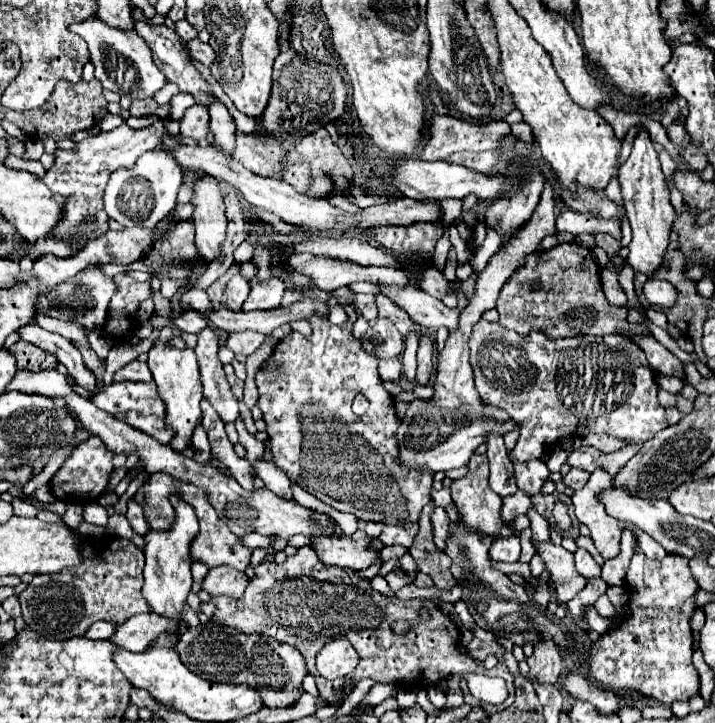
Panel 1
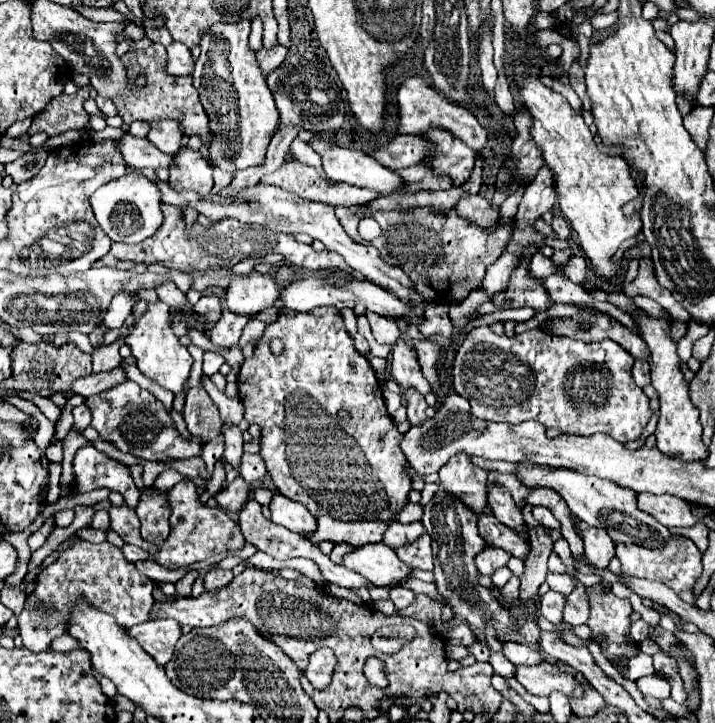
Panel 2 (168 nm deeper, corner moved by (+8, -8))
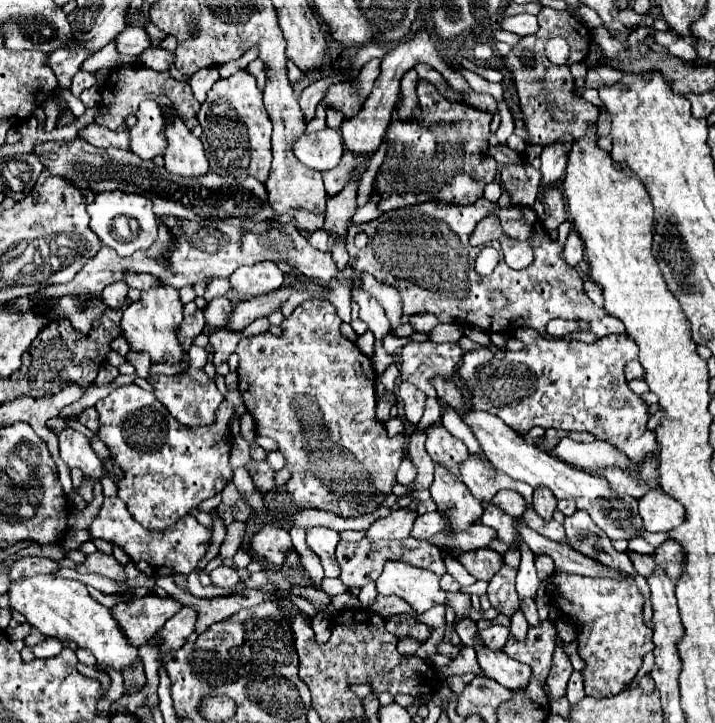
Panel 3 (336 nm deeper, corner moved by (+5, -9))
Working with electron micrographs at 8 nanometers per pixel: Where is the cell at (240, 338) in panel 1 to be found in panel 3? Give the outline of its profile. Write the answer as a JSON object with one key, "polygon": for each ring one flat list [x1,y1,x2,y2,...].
{"polygon":[[223,295,223,297,211,299,211,301,207,303,207,307,203,309,207,325,213,327,213,329,223,329,223,327,227,325,229,317,231,317,231,309,233,309,233,305,231,305,229,297]]}

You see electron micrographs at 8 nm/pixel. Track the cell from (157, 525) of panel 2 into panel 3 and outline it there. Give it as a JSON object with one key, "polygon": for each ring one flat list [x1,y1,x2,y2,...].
{"polygon":[[135,383,123,385,109,393,95,405,101,427,99,439,109,447,111,457,121,465,121,479,117,481,117,495,125,501,131,517,143,527,163,531,201,501,217,495,233,481,229,465,229,451,233,435,229,429,235,405,223,401,215,411,215,421,203,427,185,427,175,421,151,391]]}

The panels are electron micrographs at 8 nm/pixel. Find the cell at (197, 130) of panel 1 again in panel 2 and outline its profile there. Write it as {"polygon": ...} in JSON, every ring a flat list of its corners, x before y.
{"polygon":[[162,120,162,122,152,122,152,128,148,132,148,140,160,148,162,152,176,154,178,148,184,144,184,132,180,130,178,120]]}

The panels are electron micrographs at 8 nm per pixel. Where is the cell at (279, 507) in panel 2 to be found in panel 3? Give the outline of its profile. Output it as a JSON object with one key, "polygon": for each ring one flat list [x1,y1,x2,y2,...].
{"polygon":[[327,527,307,529,307,545,321,559,325,577,339,577,341,569,335,559,335,547,339,543,339,533]]}

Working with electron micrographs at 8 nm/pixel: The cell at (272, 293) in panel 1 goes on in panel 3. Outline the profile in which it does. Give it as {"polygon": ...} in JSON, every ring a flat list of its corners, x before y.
{"polygon":[[261,261,251,267,239,267,231,275,233,291,241,297,255,297,277,291,283,285,283,273,273,261]]}

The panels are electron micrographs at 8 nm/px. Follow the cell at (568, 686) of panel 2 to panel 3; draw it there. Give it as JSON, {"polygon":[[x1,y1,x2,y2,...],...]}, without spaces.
{"polygon":[[489,647,477,649,477,663,483,677,493,679,509,689,519,689,519,685,523,685,531,673,527,665,511,661,511,657,507,657,503,651,491,651]]}

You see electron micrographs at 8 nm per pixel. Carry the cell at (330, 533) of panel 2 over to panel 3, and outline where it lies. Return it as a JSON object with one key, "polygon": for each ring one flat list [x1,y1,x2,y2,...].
{"polygon":[[401,507,397,511,393,511,389,517,385,519,377,519,369,531,367,531,367,537,369,539,405,539,411,535,411,529,413,529,413,521,415,521,417,513,407,509,407,507]]}

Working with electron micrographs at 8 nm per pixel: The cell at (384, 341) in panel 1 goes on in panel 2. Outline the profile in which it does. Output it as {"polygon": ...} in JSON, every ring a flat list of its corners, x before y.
{"polygon":[[366,312,366,318,370,320,376,342,392,344,398,340,398,326,394,320,384,320,384,316,376,316,374,312]]}

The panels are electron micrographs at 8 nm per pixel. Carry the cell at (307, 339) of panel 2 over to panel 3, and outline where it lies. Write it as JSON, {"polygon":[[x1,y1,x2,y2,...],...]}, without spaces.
{"polygon":[[311,299,311,301,301,303,287,319,283,319,279,335,273,335,271,331,265,331,265,333,259,333,259,335,243,337,239,341,235,353,239,355,239,367,237,367,237,373,239,373,239,393,243,397,243,403,245,403,247,411,255,419,257,435,271,437,271,439,275,439,279,443,279,451,285,455,287,469,293,475,293,479,287,483,287,491,293,497,293,501,299,507,303,507,303,509,323,509,323,511,331,511,331,513,335,513,339,517,357,517,357,515,373,513,375,509,379,509,381,501,391,493,393,485,397,483,395,481,397,469,399,469,399,465,403,461,405,437,403,435,389,437,385,427,375,421,375,379,377,379,377,375,373,371,371,359,367,355,363,355,359,351,359,347,353,341,349,341,339,331,339,327,341,327,341,319,339,319,335,307,329,301,315,301,315,299]]}

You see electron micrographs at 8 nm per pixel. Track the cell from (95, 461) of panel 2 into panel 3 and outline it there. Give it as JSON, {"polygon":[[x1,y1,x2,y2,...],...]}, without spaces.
{"polygon":[[65,429,59,435,59,449,61,449,61,459,69,467,79,467,87,477,93,477,95,481,101,479,103,463,93,453,85,435,77,433,75,429]]}

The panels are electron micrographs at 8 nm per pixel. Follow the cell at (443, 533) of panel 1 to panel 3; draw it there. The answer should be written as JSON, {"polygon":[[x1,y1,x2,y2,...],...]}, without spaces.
{"polygon":[[407,537,401,541,371,541,371,539,361,539,357,543,341,541,337,545,337,561,341,565,341,581,349,587,363,587,369,581,377,581,385,561,403,561,413,567,429,569,439,577,445,575,443,553,439,553,439,549,435,549,435,545,431,545,429,541,419,541,413,537]]}

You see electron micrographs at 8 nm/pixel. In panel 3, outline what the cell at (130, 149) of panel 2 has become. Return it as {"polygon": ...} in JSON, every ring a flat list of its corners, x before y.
{"polygon":[[91,123,83,129,77,131,77,137,87,141,89,145,95,145,95,147,101,147,101,149,107,149,107,147,123,147,127,149,127,131,109,131,107,127,101,127,97,123]]}

